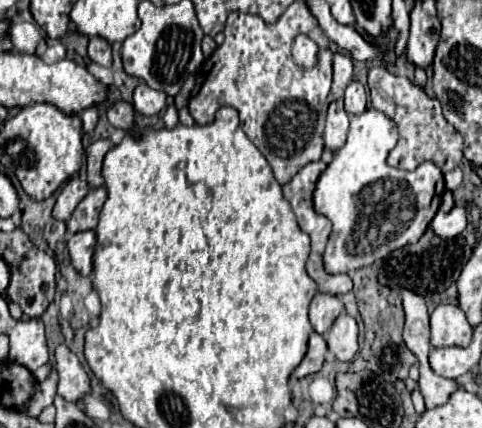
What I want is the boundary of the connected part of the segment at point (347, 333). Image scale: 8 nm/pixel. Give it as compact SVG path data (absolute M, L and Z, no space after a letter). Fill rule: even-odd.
M342 313L332 329L324 335L326 343L328 343L328 351L334 353L336 359L340 361L352 361L352 357L358 351L358 325L354 321L354 317Z

